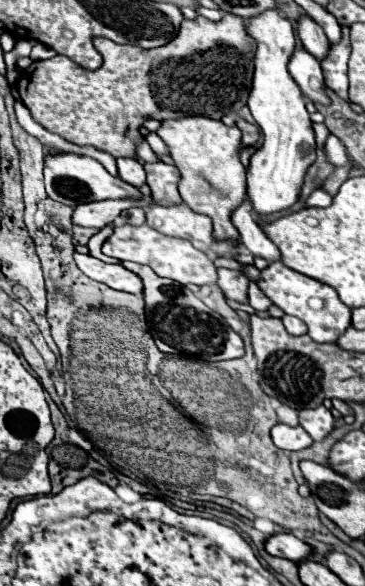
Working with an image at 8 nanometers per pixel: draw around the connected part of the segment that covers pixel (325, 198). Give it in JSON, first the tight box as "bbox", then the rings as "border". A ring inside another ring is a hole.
{"bbox":[306,190,332,208],"border":[[[314,190],[306,200],[306,208],[326,208],[330,204],[332,204],[332,198],[328,196],[326,190]]]}

